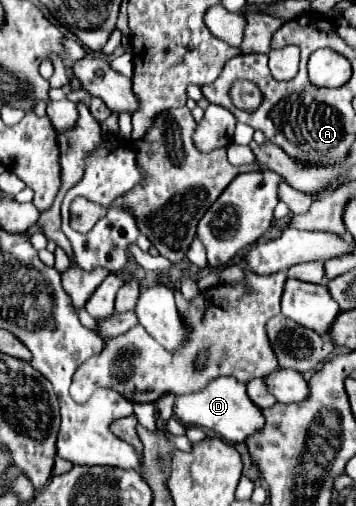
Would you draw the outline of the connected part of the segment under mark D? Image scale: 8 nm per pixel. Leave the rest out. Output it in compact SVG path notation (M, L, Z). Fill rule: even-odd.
M218 377L196 393L176 395L174 415L184 425L206 427L210 431L216 431L222 439L230 443L242 443L250 433L264 425L262 411L256 409L256 405L252 405L252 401L246 395L246 385L238 383L234 377Z

